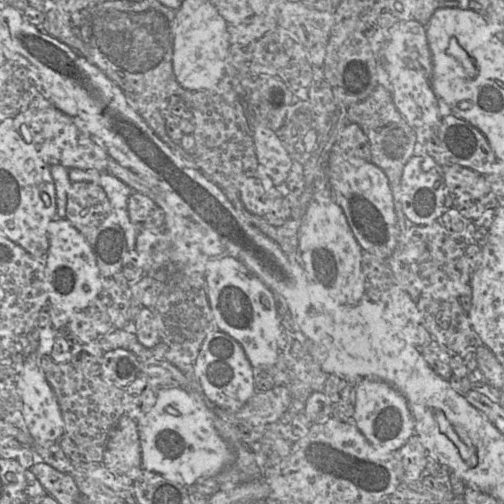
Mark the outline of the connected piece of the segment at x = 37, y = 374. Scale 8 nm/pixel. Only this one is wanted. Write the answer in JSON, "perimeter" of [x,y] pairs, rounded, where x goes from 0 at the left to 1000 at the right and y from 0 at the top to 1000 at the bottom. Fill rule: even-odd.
{"perimeter":[[[65,653],[52,665],[32,665],[58,673],[60,702],[48,706],[46,722],[32,732],[30,762],[42,792],[44,843],[69,881],[97,881],[107,879],[127,861],[127,833],[111,784],[79,730],[79,712],[89,708],[73,700],[79,655]]]}

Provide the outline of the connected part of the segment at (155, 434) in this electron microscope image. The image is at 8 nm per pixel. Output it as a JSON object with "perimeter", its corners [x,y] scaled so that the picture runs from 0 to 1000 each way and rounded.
{"perimeter":[[[357,768],[312,772],[306,806],[270,833],[280,887],[280,927],[308,937],[339,956],[381,964],[399,948],[427,944],[462,911],[454,881],[435,863],[415,823],[391,808],[391,796]]]}

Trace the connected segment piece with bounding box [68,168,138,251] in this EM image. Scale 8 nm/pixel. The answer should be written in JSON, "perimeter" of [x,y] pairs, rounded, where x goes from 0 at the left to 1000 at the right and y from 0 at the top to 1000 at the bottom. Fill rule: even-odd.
{"perimeter":[[[139,333],[135,351],[141,361],[175,359],[204,373],[234,444],[246,456],[254,498],[260,498],[270,484],[274,462],[272,452],[258,440],[252,419],[254,393],[264,377],[210,339]]]}

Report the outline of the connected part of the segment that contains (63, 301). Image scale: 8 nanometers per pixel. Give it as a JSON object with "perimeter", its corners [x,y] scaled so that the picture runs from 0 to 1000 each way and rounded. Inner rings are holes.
{"perimeter":[[[109,433],[95,446],[97,492],[89,508],[93,599],[99,603],[101,647],[111,661],[131,655],[143,627],[171,617],[179,601],[200,583],[200,556],[187,500],[169,470],[131,433]]]}

